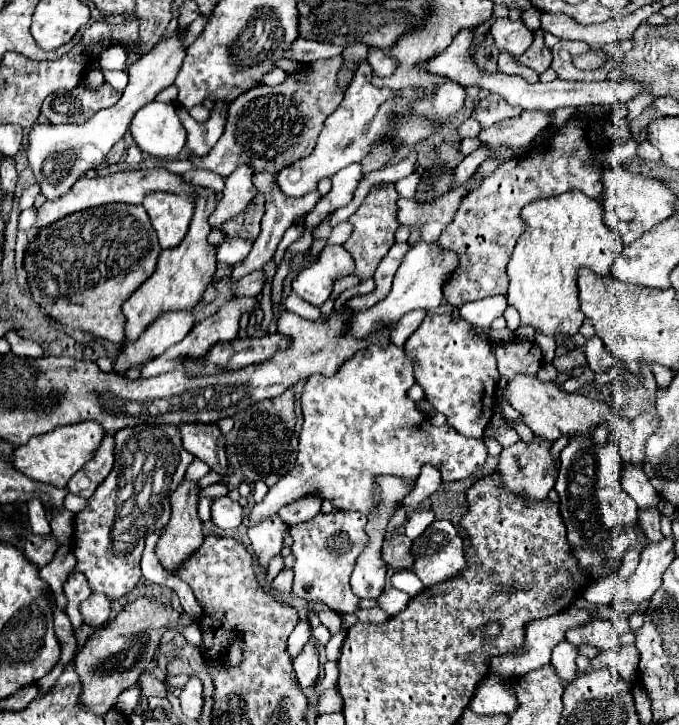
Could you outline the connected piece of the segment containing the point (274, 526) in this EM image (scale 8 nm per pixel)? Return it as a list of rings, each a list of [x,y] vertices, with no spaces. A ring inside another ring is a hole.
[[[272,515],[272,517],[266,517],[264,521],[252,525],[248,529],[248,537],[252,541],[252,549],[258,557],[258,563],[262,569],[268,567],[268,561],[282,551],[282,541],[284,541],[284,535],[286,535],[288,527],[286,523],[278,517],[278,515]]]

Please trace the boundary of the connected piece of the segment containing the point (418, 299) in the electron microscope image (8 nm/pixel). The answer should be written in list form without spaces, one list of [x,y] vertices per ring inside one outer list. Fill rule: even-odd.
[[[424,241],[416,243],[414,247],[410,247],[408,255],[404,257],[402,265],[396,271],[390,295],[382,299],[380,303],[376,303],[376,307],[354,313],[350,319],[350,331],[358,339],[362,339],[370,335],[372,331],[376,331],[378,323],[394,325],[412,309],[436,309],[444,299],[442,289],[448,283],[448,275],[452,275],[458,269],[458,265],[460,265],[460,259],[454,251],[442,249],[438,243],[424,243]]]

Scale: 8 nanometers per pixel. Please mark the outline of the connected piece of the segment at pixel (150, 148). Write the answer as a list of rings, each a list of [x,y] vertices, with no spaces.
[[[152,101],[144,105],[130,125],[136,145],[154,157],[174,159],[186,143],[186,129],[182,127],[174,105]]]

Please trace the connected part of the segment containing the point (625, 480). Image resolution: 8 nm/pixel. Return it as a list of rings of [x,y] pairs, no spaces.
[[[622,463],[622,487],[638,503],[638,507],[648,507],[648,503],[658,503],[660,495],[650,485],[644,469],[634,463]]]

